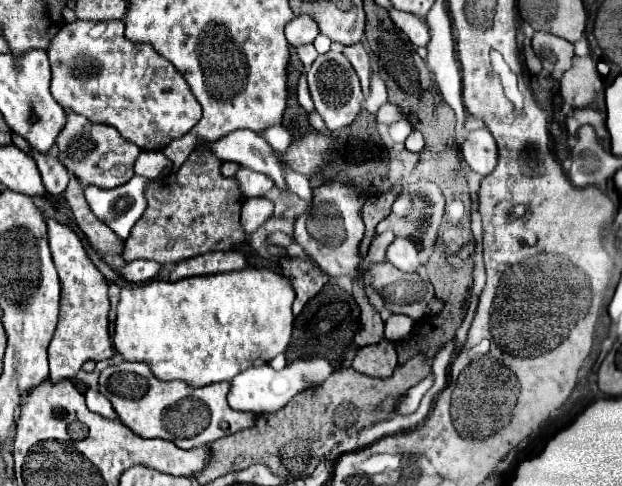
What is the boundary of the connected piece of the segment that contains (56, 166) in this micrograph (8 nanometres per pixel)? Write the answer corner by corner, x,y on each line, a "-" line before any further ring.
32,151
32,159
36,161
36,165
38,165
40,173
42,173
46,193
62,195
68,181
70,181
70,173
66,171
66,167
58,159
54,159
50,155
42,155
38,151

